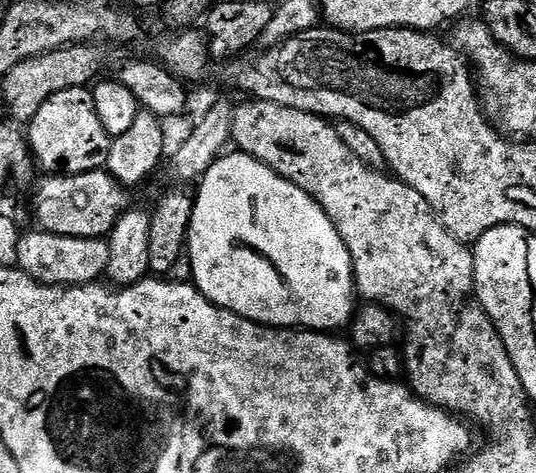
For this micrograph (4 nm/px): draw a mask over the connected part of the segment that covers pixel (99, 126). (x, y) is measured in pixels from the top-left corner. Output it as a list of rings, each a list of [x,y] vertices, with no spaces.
[[[88,87],[63,90],[47,98],[39,106],[39,114],[27,125],[27,139],[38,169],[45,174],[63,176],[104,169],[113,145],[103,122],[99,122],[99,114],[95,114],[95,98]]]

